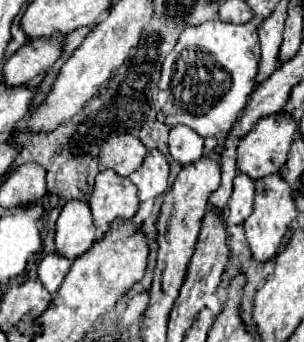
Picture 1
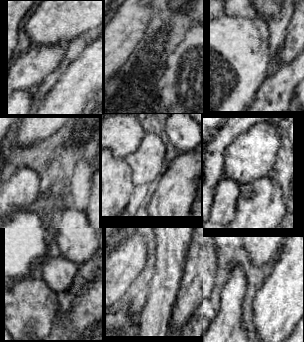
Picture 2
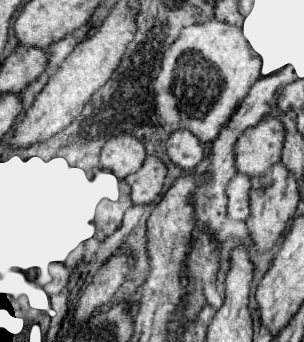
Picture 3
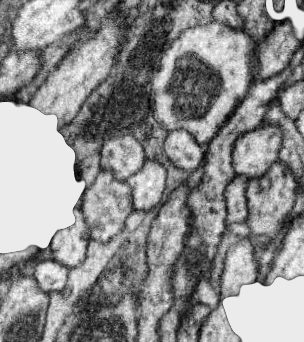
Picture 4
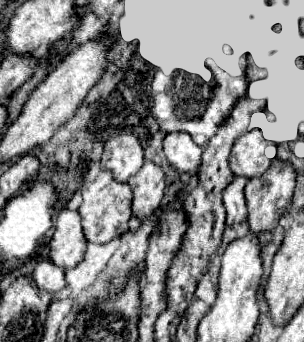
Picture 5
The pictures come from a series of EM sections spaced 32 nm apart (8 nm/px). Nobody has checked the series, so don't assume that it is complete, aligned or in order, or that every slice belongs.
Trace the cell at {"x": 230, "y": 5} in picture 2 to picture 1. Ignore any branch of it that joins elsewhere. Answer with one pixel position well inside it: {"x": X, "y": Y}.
{"x": 234, "y": 11}

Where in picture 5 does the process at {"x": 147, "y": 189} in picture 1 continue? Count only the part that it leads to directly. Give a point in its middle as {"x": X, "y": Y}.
{"x": 149, "y": 187}

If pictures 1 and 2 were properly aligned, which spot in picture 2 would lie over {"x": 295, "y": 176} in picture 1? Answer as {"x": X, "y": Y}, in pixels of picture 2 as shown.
{"x": 285, "y": 183}

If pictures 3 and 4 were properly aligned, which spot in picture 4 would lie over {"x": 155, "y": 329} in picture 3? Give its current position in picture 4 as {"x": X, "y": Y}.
{"x": 154, "y": 330}

